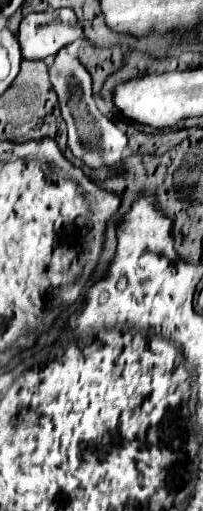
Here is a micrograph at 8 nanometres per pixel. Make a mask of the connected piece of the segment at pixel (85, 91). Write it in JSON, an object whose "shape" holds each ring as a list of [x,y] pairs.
{"shape":[[[62,48],[54,56],[54,64],[48,68],[50,82],[54,86],[54,92],[58,94],[60,112],[68,126],[68,146],[74,152],[74,156],[80,156],[90,168],[100,168],[102,164],[116,166],[116,162],[122,158],[126,150],[126,134],[114,124],[114,120],[106,114],[102,114],[96,106],[94,92],[92,92],[92,76],[82,66],[78,56],[72,56],[68,48]]]}

